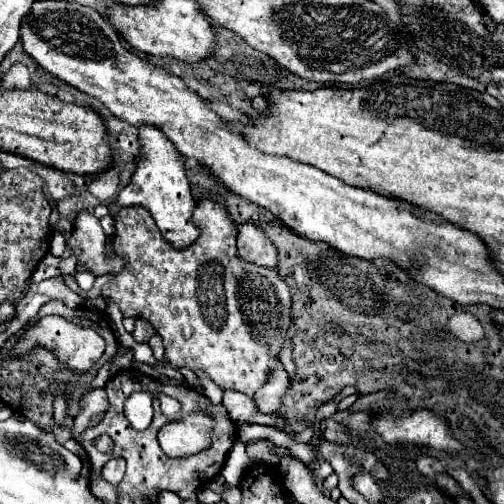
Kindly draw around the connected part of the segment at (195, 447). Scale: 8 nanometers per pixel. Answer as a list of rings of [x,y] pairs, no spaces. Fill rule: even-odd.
[[[190,413],[188,417],[166,423],[164,429],[160,429],[160,433],[158,433],[158,441],[166,455],[188,457],[188,455],[194,455],[210,445],[210,433],[212,433],[212,417],[208,413]]]

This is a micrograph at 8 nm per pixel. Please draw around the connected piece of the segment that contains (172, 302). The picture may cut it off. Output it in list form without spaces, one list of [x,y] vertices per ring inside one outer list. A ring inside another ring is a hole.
[[[200,201],[200,203],[194,207],[194,217],[192,217],[192,219],[194,219],[194,223],[196,223],[198,229],[200,229],[200,237],[198,237],[196,243],[192,243],[190,247],[186,247],[186,249],[182,249],[182,251],[176,251],[176,249],[172,249],[172,247],[162,239],[160,229],[156,227],[156,223],[154,223],[152,215],[148,213],[148,209],[144,209],[144,207],[118,209],[118,211],[114,213],[116,231],[114,231],[112,247],[116,249],[116,253],[120,253],[122,257],[128,259],[128,265],[122,269],[120,275],[112,277],[112,279],[102,287],[102,297],[112,299],[112,301],[120,307],[120,311],[122,311],[124,317],[140,317],[140,319],[146,319],[146,321],[156,329],[156,333],[164,339],[164,349],[166,349],[164,357],[166,357],[166,361],[168,361],[172,367],[188,367],[188,369],[192,369],[192,371],[194,371],[194,369],[204,369],[220,389],[234,389],[234,391],[240,391],[240,393],[252,397],[254,391],[258,391],[258,389],[266,383],[268,375],[270,375],[272,369],[276,367],[276,363],[278,363],[278,353],[280,353],[280,349],[282,349],[284,337],[290,333],[290,325],[292,325],[292,317],[290,317],[290,307],[292,307],[292,305],[290,305],[290,303],[292,303],[292,301],[290,301],[290,289],[288,289],[288,285],[284,283],[284,279],[276,273],[276,269],[266,269],[266,267],[258,267],[258,265],[252,265],[252,263],[244,263],[242,259],[236,257],[236,233],[238,233],[238,229],[236,229],[234,221],[228,217],[226,209],[224,209],[220,203],[216,203],[216,201]]]

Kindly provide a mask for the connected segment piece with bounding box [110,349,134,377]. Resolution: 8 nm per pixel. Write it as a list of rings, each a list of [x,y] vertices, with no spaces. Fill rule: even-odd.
[[[126,349],[124,353],[116,355],[114,361],[112,361],[112,367],[110,367],[110,377],[114,377],[118,371],[124,371],[124,369],[132,367],[132,361],[134,361],[134,353],[132,353],[132,349]]]

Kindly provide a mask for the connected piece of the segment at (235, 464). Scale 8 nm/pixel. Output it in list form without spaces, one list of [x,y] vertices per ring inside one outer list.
[[[236,441],[232,451],[228,453],[222,475],[226,475],[226,481],[230,485],[238,485],[250,465],[252,465],[252,459],[246,455],[246,445],[242,441]]]

